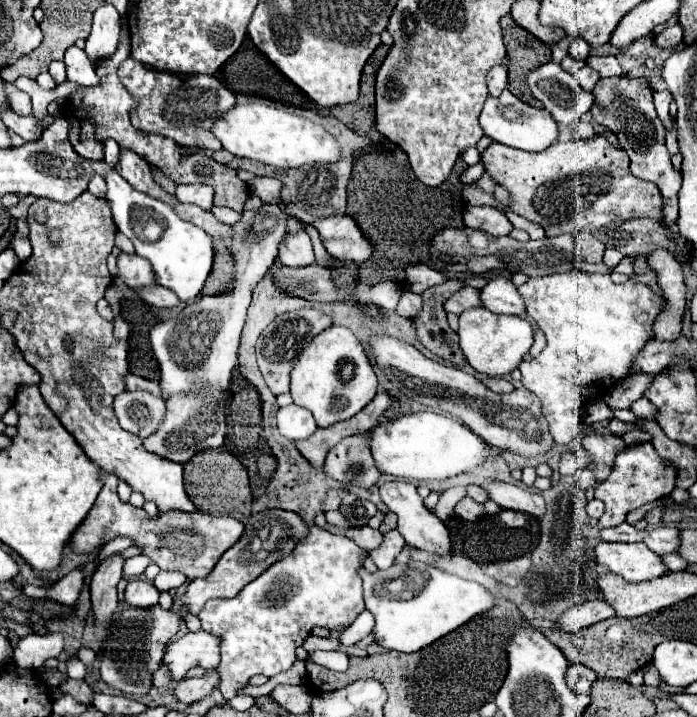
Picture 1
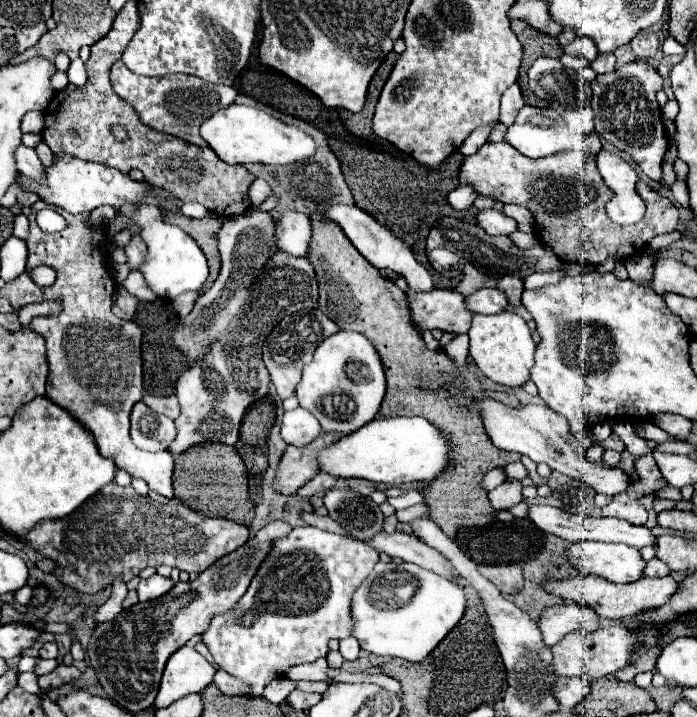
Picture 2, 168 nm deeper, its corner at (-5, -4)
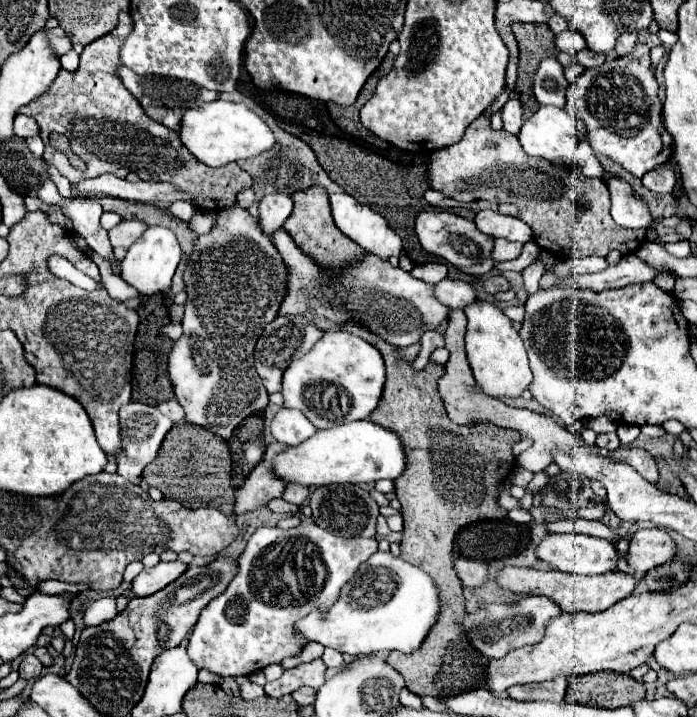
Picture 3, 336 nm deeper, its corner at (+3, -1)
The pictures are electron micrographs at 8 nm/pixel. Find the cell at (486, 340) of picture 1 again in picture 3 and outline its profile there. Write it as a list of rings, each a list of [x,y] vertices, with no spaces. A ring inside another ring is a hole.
[[[485,301],[471,303],[465,309],[465,315],[469,321],[465,335],[465,353],[479,389],[493,399],[521,397],[523,391],[529,387],[533,375],[529,369],[525,345],[519,333],[513,329],[511,319],[507,319],[497,305]]]

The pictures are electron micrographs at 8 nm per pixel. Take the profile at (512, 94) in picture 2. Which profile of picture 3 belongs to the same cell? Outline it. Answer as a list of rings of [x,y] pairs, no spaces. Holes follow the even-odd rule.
[[[509,99],[505,103],[505,107],[501,109],[501,113],[503,113],[503,129],[511,135],[517,135],[521,131],[521,125],[523,125],[521,103],[517,99]]]

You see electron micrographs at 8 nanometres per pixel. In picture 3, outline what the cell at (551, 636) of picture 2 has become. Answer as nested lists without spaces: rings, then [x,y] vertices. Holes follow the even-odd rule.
[[[527,595],[515,603],[491,603],[485,605],[479,611],[465,613],[461,619],[461,629],[469,643],[487,659],[501,659],[507,655],[507,651],[523,647],[523,645],[533,645],[535,641],[543,639],[543,629],[545,623],[551,617],[557,617],[561,609],[547,597],[539,595]]]

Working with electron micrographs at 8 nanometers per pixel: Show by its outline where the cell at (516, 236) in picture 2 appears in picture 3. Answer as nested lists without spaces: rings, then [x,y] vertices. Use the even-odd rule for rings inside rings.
[[[495,239],[495,247],[491,257],[495,261],[509,261],[509,259],[517,259],[523,251],[523,243],[511,243],[511,241],[503,241],[503,239]]]

